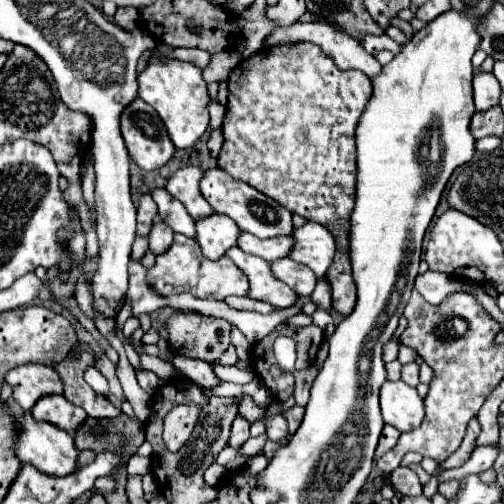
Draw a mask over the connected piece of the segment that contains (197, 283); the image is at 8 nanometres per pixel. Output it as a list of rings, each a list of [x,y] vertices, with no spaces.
[[[175,233],[171,249],[163,255],[157,255],[157,263],[147,271],[147,279],[153,285],[153,289],[161,295],[175,295],[187,291],[199,299],[225,299],[229,295],[247,297],[249,293],[247,275],[239,267],[235,267],[235,263],[229,257],[223,257],[219,261],[205,259],[195,239],[179,233]]]

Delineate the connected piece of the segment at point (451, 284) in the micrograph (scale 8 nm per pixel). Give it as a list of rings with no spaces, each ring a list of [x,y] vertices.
[[[427,271],[425,275],[419,275],[419,277],[417,277],[415,289],[421,293],[421,297],[423,297],[429,305],[441,305],[445,297],[449,297],[451,293],[461,291],[461,283],[459,283],[459,279],[455,279],[455,277]]]

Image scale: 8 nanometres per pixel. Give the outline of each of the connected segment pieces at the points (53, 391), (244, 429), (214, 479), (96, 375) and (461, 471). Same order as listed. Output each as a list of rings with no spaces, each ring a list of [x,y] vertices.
[[[33,363],[11,369],[5,381],[13,387],[13,397],[25,411],[31,411],[45,395],[63,395],[65,387],[55,369]]]
[[[237,415],[235,421],[233,421],[229,445],[235,447],[235,449],[239,449],[247,439],[249,439],[249,423],[247,423],[247,419],[243,419],[241,415]]]
[[[213,463],[213,465],[205,471],[205,483],[207,483],[207,485],[211,485],[211,487],[215,487],[215,485],[221,481],[221,477],[223,477],[225,473],[227,473],[227,471],[225,471],[225,467],[221,467],[221,465]]]
[[[89,367],[89,369],[85,371],[85,381],[87,381],[99,395],[107,395],[107,393],[109,393],[109,383],[107,383],[107,379],[105,379],[97,369]]]
[[[491,445],[491,447],[475,447],[471,459],[469,459],[463,467],[443,471],[443,473],[439,475],[439,483],[449,481],[449,479],[461,481],[465,475],[481,473],[481,471],[485,471],[485,469],[491,469],[491,467],[493,467],[493,461],[495,461],[495,457],[497,457],[497,453],[499,453],[497,445]]]

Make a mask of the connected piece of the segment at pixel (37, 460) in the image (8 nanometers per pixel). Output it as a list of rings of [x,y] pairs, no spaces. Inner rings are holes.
[[[31,413],[17,417],[17,427],[19,427],[19,433],[15,439],[15,453],[23,463],[29,463],[29,465],[37,467],[37,471],[41,471],[45,475],[53,475],[53,477],[65,477],[65,475],[79,471],[79,467],[77,467],[79,453],[73,445],[73,437],[69,433],[61,431],[59,427],[55,427],[51,423],[35,421]]]

